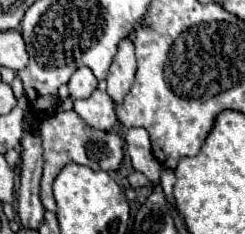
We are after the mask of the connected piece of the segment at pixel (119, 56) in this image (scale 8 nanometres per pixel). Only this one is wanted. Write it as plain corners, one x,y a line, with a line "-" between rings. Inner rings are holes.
126,36
124,40
120,40
118,44
118,52
112,60
110,72
108,72
108,88
106,92
110,94
110,98
118,104
124,94
128,92
128,86
132,86
132,78
136,74
136,58
134,58
134,44
130,40
130,36

